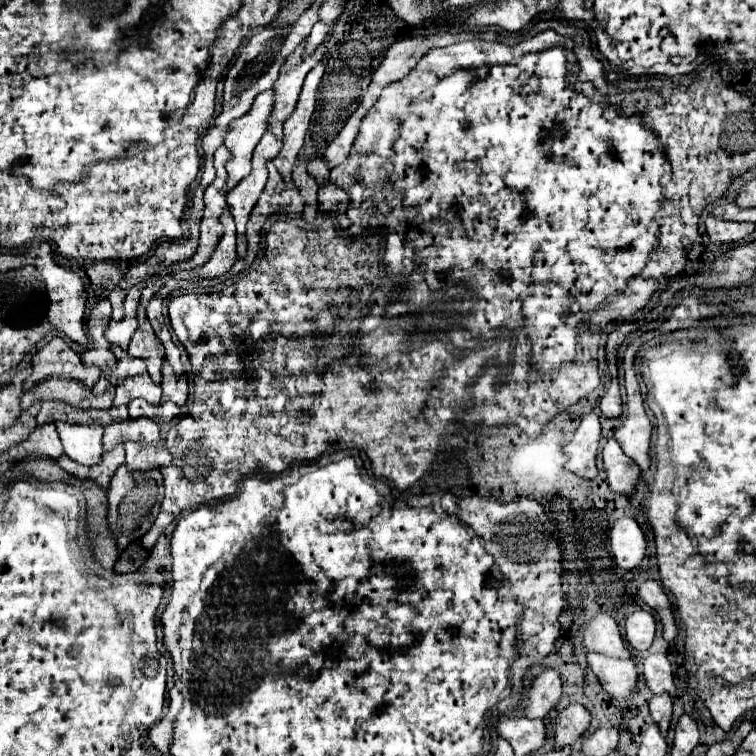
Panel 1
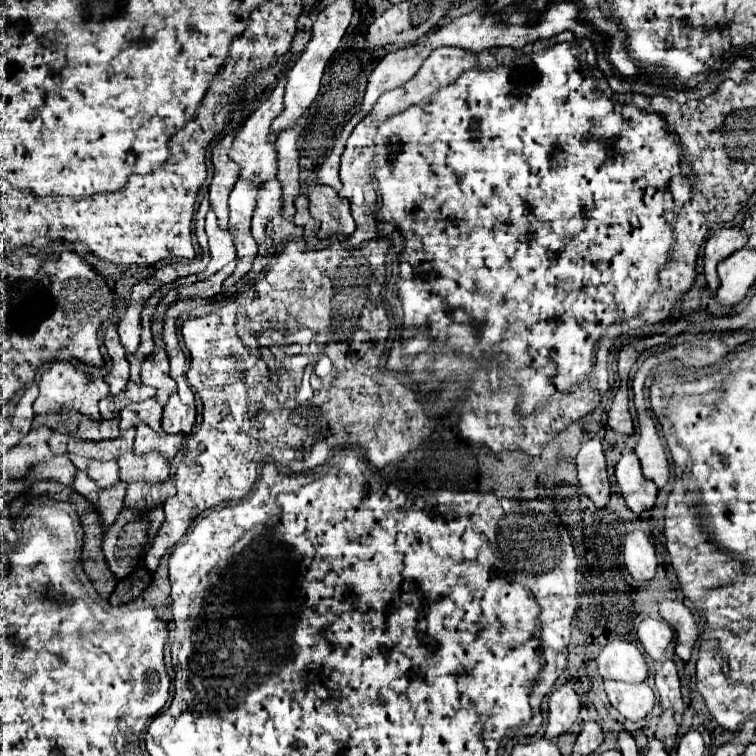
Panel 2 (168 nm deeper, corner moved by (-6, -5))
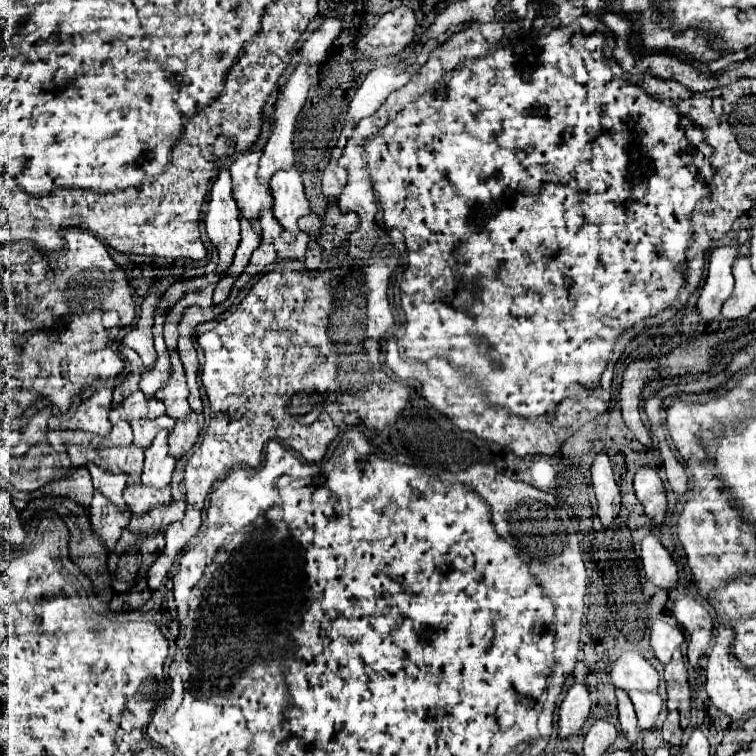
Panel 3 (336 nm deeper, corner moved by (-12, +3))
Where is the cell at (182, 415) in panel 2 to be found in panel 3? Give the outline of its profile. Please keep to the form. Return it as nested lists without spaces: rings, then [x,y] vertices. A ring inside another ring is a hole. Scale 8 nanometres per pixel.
[[[192,409],[184,421],[176,421],[176,427],[170,431],[170,453],[176,457],[186,455],[190,447],[196,443],[202,425],[204,425],[204,415]]]

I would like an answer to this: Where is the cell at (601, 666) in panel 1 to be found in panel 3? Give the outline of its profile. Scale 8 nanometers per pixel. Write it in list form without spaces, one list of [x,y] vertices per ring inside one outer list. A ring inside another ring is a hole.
[[[628,691],[628,697],[638,715],[638,727],[650,729],[660,715],[662,697],[660,693],[646,693],[646,691]]]

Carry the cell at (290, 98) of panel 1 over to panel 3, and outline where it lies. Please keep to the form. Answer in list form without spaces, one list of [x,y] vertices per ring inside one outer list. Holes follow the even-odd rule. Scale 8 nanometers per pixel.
[[[254,147],[252,151],[242,151],[230,165],[232,173],[232,195],[238,201],[242,215],[250,221],[260,219],[260,213],[272,207],[272,191],[268,185],[262,185],[256,179],[258,161],[262,157],[262,147]]]

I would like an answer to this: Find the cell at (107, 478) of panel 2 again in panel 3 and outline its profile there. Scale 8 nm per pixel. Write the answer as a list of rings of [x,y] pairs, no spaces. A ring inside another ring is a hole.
[[[88,463],[86,467],[88,467],[90,475],[92,475],[94,489],[98,489],[98,491],[100,491],[100,493],[104,493],[112,503],[116,503],[120,509],[124,509],[122,493],[124,493],[124,487],[126,487],[128,477],[124,477],[124,473],[122,473],[122,475],[108,473],[108,471],[100,469],[98,465],[92,465],[92,463]]]

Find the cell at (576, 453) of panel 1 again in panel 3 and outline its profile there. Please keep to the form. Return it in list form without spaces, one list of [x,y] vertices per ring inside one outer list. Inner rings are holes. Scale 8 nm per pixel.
[[[604,451],[594,455],[590,473],[592,473],[592,485],[596,491],[596,499],[598,499],[598,517],[604,523],[604,527],[610,527],[612,519],[620,511],[620,489],[614,481],[610,459]]]

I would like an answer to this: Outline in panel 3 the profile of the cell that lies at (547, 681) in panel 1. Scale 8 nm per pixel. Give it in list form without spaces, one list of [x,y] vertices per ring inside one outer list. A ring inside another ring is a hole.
[[[580,683],[572,685],[558,711],[558,733],[560,737],[568,737],[572,733],[578,733],[584,721],[588,719],[590,713],[590,699],[588,699],[588,689]]]

